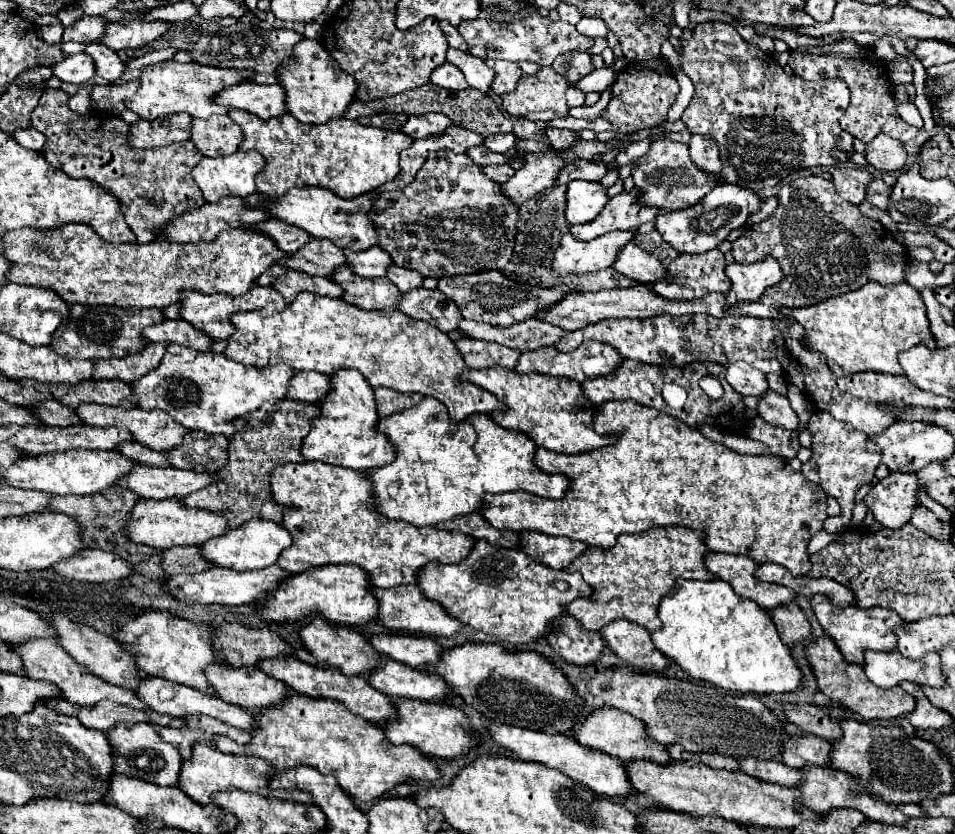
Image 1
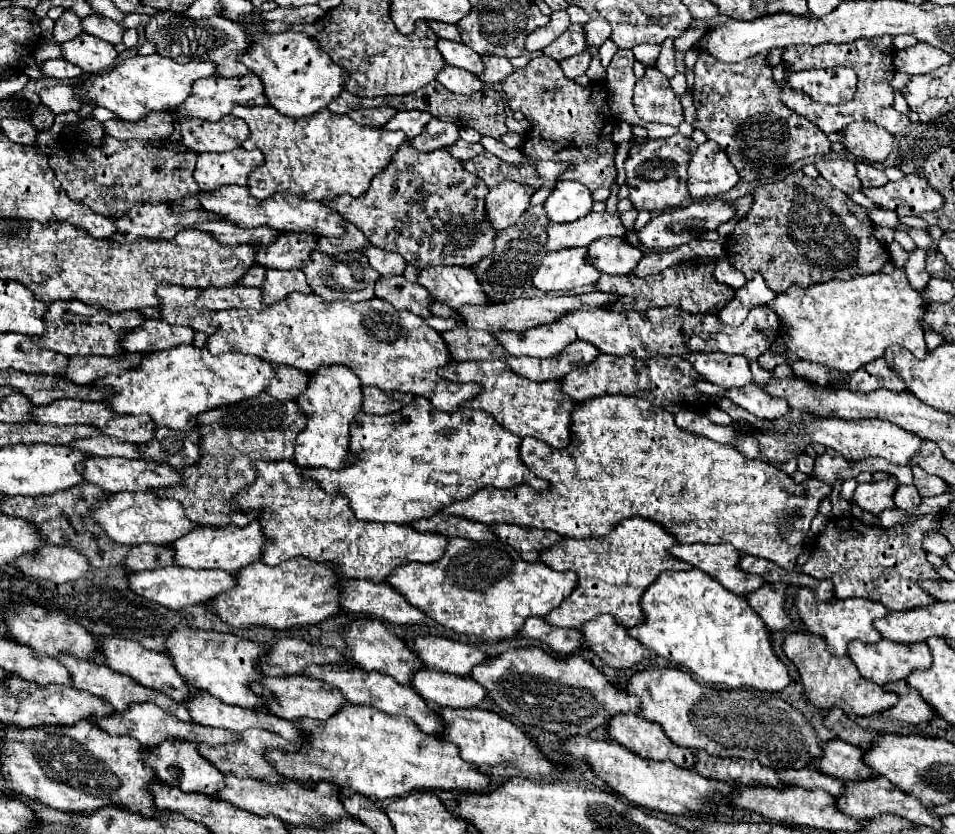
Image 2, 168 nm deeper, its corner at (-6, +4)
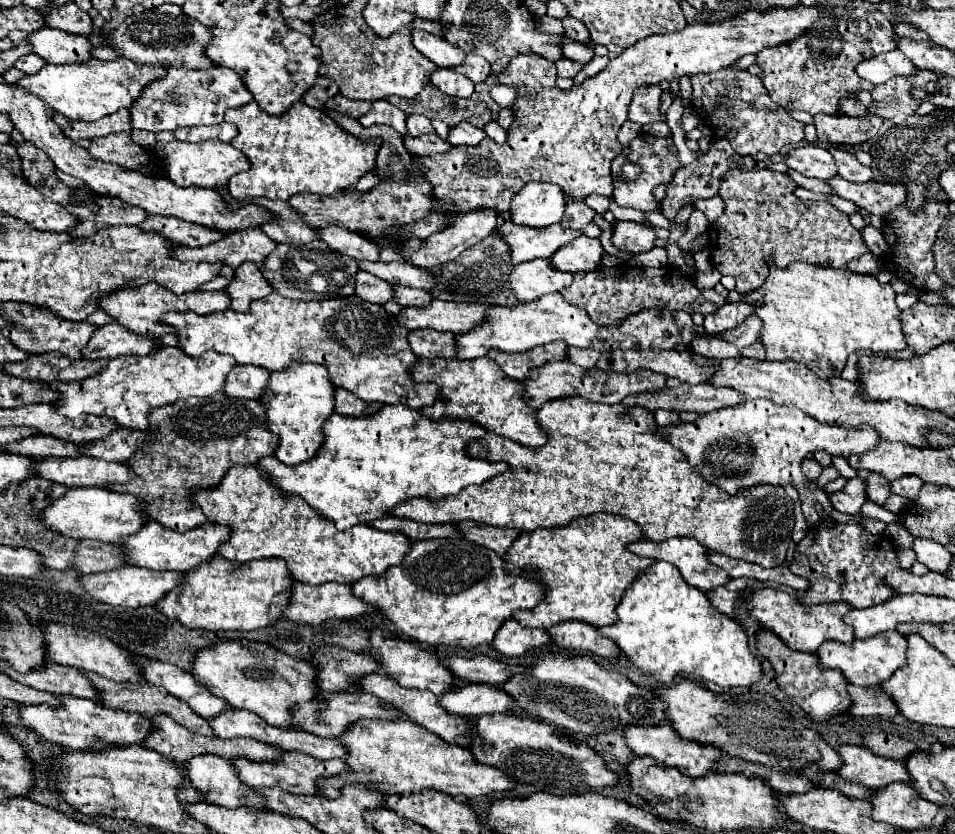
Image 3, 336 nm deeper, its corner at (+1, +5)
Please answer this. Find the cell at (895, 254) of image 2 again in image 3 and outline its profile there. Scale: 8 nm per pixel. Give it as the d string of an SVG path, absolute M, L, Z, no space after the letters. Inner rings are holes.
M774 260L768 262L768 276L760 290L746 295L748 303L762 304L756 308L756 316L762 320L760 342L766 350L766 360L796 360L804 362L820 378L836 378L846 366L846 358L852 352L884 352L884 350L904 350L906 340L900 326L900 310L896 308L896 292L890 284L882 286L870 274L856 274L840 268L822 268L806 262L792 262L786 268L778 268Z

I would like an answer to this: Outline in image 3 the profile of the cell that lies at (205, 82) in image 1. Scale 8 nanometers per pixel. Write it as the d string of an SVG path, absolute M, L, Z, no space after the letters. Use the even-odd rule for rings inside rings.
M92 58L88 62L76 62L68 66L46 64L40 72L26 74L16 84L28 88L32 94L48 102L52 110L64 114L70 120L76 118L98 120L114 110L128 108L130 102L134 102L134 98L138 96L138 90L142 90L142 86L146 86L146 82L152 82L154 78L162 78L162 74L166 74L164 66L138 64L138 62L130 62L128 58L118 58L108 62Z

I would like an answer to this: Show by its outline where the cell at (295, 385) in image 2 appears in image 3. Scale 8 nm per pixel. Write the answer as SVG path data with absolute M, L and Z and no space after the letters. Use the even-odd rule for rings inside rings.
M234 366L224 384L224 394L232 398L258 398L266 388L268 370L258 370L258 366Z

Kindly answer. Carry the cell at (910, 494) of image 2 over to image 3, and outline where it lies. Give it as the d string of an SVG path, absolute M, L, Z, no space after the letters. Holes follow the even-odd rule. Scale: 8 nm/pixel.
M870 474L866 480L866 498L874 504L884 504L890 496L890 486L880 474Z

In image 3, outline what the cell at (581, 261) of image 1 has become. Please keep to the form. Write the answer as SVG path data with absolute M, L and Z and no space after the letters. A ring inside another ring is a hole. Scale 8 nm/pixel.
M530 260L518 264L510 272L510 290L522 300L530 302L542 294L558 292L572 282L572 274L562 274L550 266L550 260Z

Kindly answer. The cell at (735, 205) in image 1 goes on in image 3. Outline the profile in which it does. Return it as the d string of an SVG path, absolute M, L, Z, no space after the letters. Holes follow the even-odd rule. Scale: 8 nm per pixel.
M618 222L612 234L612 244L618 250L640 254L652 250L654 244L654 230L646 224L636 224L636 222Z

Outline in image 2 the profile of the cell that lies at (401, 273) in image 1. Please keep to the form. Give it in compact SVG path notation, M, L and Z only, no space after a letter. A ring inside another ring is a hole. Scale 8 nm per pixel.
M369 245L369 251L363 251L371 263L371 267L375 271L379 271L381 275L403 275L405 273L405 259L401 259L401 255L391 253L391 251L381 251L379 247Z

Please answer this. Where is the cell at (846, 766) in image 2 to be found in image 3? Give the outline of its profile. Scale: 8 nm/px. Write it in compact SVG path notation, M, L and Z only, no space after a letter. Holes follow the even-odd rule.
M842 746L840 756L844 764L838 774L846 780L864 784L866 788L876 790L892 782L910 782L910 774L904 762L878 756L864 746Z

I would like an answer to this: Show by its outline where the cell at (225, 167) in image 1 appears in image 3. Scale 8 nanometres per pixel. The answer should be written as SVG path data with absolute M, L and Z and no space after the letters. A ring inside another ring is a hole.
M206 140L206 142L198 142L198 144L184 144L184 142L168 142L168 144L156 144L156 154L164 160L166 164L166 172L168 178L176 184L176 186L202 186L202 188L212 188L216 184L226 186L226 182L230 180L230 176L248 170L250 162L248 158L236 150L232 144L220 142L220 140Z

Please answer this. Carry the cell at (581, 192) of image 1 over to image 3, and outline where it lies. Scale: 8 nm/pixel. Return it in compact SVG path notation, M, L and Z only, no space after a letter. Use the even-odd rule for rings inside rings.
M530 182L510 202L510 222L530 228L546 228L560 222L566 208L564 192L554 184Z

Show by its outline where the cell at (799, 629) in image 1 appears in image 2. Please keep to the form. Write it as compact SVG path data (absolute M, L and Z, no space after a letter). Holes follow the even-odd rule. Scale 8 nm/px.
M783 583L777 585L777 589L773 585L765 585L747 597L747 603L757 611L771 631L783 631L793 623L785 611L785 589L787 587Z

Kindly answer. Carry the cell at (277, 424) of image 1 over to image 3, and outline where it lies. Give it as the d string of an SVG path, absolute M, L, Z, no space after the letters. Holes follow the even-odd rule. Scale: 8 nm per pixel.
M222 392L210 398L186 398L160 406L148 414L150 440L130 458L128 466L136 474L124 488L106 486L112 492L128 492L144 500L146 514L164 528L186 532L206 524L206 516L188 498L198 488L214 488L234 464L254 464L262 456L274 454L278 438L264 426L264 410L258 400L230 398Z

